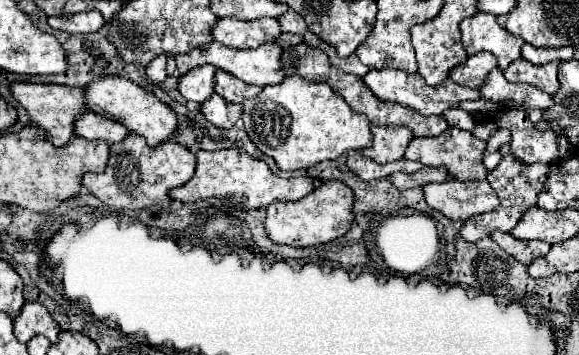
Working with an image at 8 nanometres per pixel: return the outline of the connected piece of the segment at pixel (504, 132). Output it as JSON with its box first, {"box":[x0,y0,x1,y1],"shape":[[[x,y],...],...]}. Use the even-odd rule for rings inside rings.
{"box":[483,129,511,153],"shape":[[[497,129],[489,139],[487,139],[487,147],[483,153],[493,153],[493,151],[499,151],[501,145],[507,145],[511,143],[511,131],[509,129]]]}

